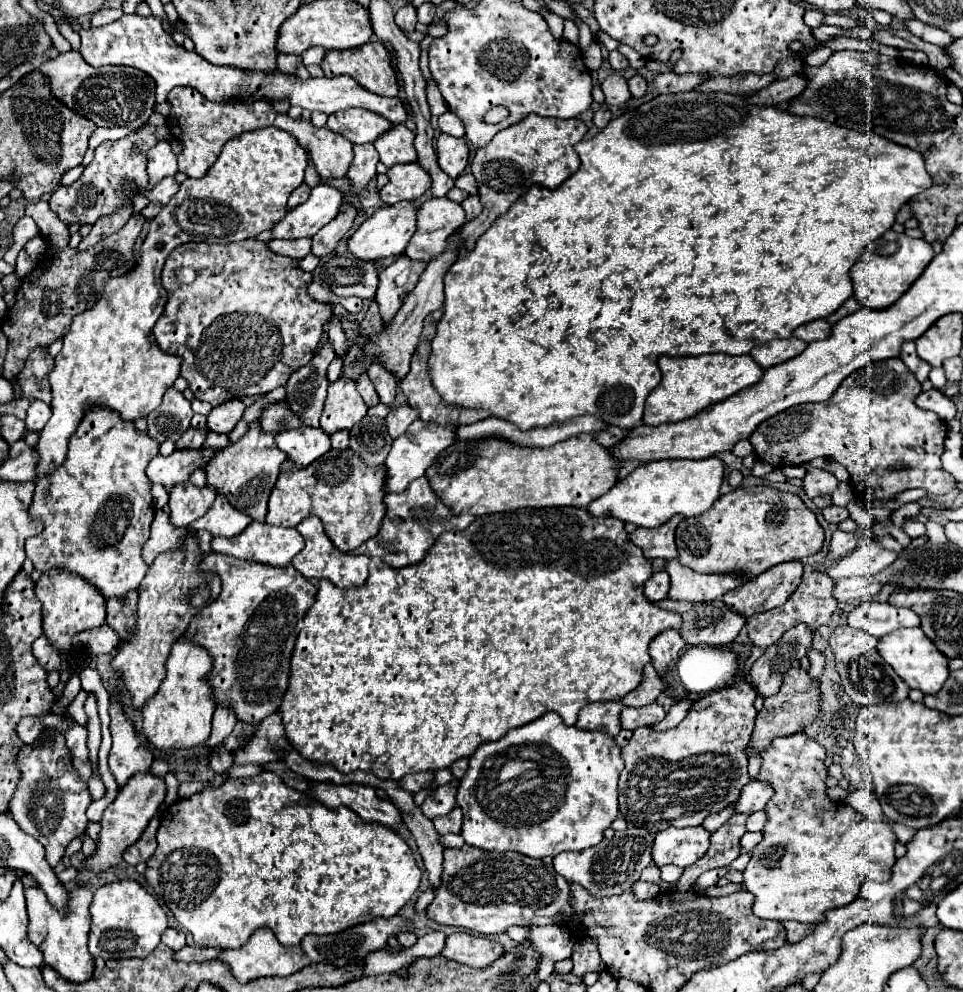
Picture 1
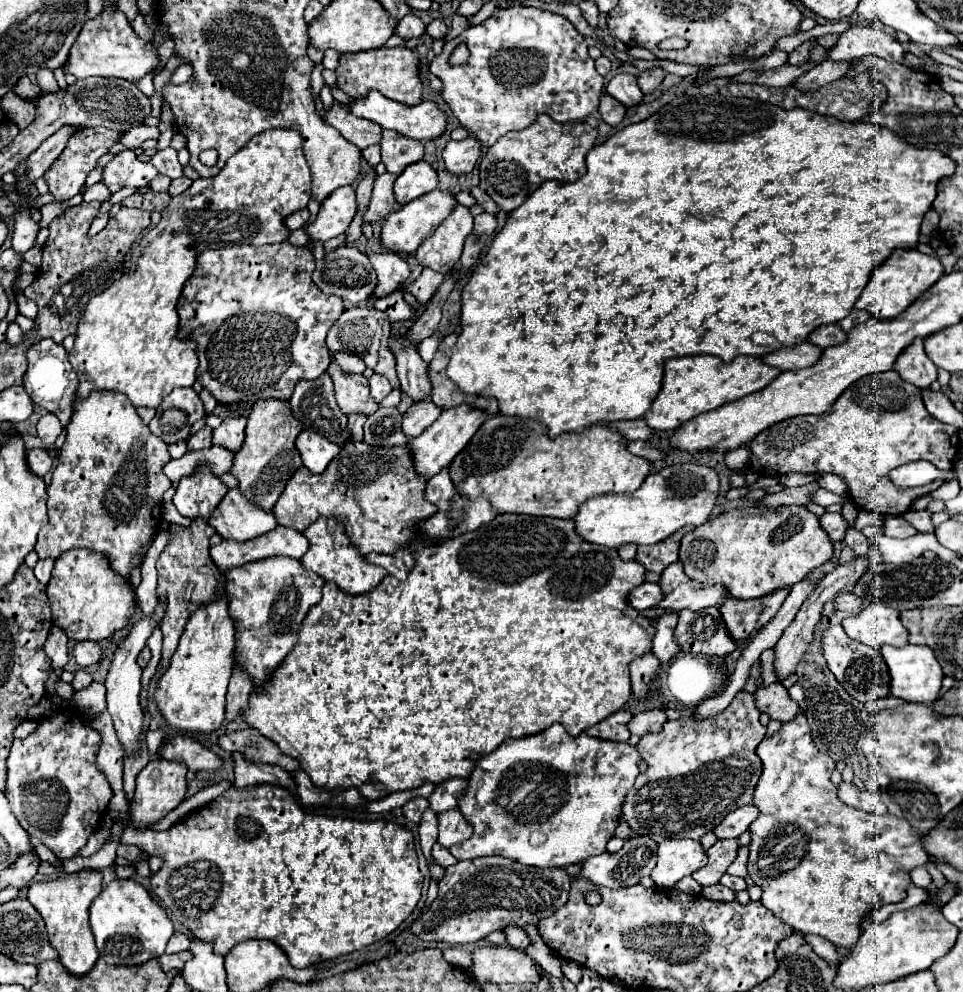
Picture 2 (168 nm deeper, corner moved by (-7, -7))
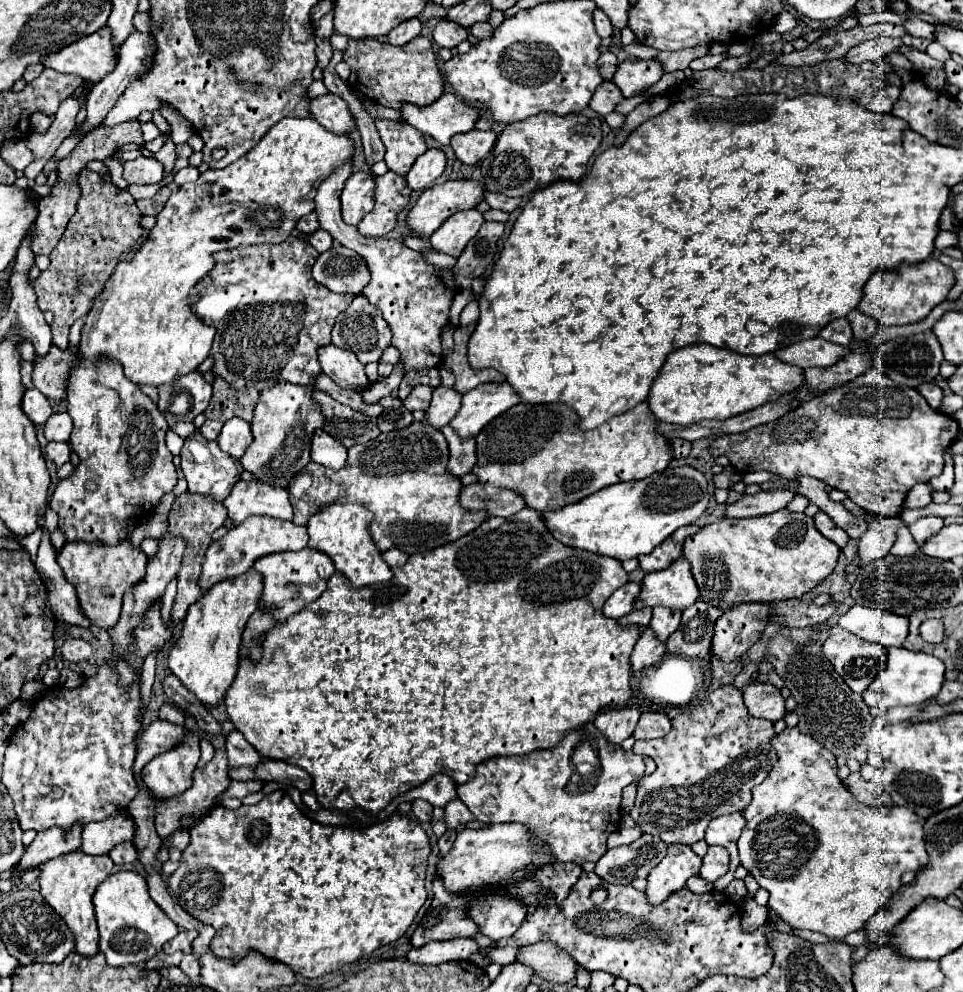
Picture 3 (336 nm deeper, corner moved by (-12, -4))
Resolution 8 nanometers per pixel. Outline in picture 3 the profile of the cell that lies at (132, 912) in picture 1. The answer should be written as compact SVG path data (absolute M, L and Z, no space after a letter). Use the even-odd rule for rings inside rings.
M119 871L115 875L109 875L97 887L93 905L99 925L99 951L105 955L111 967L143 965L147 959L161 951L163 943L179 933L177 925L149 897L145 877L137 871Z

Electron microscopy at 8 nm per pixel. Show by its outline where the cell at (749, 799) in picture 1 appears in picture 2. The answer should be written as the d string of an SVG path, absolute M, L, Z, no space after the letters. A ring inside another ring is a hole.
M748 804L742 806L740 810L734 810L732 814L728 814L728 818L724 818L716 828L714 834L718 838L736 838L740 836L744 830L750 828L750 824L760 816L760 810L756 810L756 806Z

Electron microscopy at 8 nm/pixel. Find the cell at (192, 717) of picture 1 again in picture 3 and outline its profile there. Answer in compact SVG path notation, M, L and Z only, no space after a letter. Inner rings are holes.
M249 569L243 575L215 583L197 603L193 603L183 621L183 631L167 663L173 675L197 695L201 703L215 705L221 701L235 679L239 667L239 645L249 617L257 611L263 591L263 579L257 571Z

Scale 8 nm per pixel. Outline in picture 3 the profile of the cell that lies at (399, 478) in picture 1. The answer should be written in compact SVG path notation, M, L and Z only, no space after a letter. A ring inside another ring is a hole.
M507 381L483 383L463 395L461 411L451 421L451 427L459 433L459 437L477 435L493 417L511 409L519 401L519 395L513 393L513 387L509 387Z

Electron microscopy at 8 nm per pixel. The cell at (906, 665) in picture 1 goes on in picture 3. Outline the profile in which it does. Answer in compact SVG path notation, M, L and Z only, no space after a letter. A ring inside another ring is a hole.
M891 647L885 671L869 685L869 689L863 693L863 699L869 707L881 707L885 711L891 707L921 705L939 693L941 683L945 681L943 671L945 671L943 663L933 655L909 651L903 647Z

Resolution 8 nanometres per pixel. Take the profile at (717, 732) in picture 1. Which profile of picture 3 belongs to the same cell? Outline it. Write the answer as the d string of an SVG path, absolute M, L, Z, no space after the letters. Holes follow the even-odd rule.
M735 685L719 687L701 705L679 713L665 737L635 741L633 751L651 757L657 769L637 785L637 799L631 809L633 821L643 829L643 833L655 835L665 843L693 845L695 841L701 841L711 819L741 811L751 803L751 789L767 777L777 761L777 751L771 747L773 735L775 731L771 721L755 719L747 713L741 691Z

